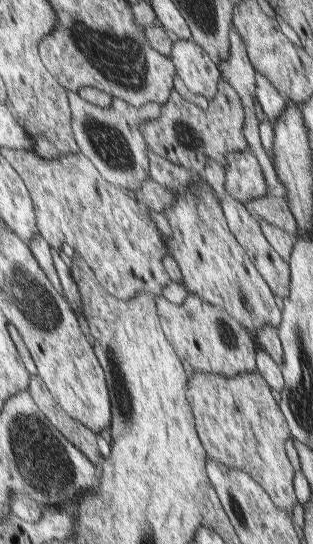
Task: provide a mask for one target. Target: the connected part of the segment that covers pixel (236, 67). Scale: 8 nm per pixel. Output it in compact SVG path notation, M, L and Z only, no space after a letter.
M232 26L232 57L222 66L223 77L234 89L237 89L246 104L245 136L249 142L250 151L256 156L262 165L262 171L266 175L270 193L280 183L274 169L274 165L268 153L264 150L260 141L260 116L258 98L256 97L255 71L250 63L244 37L238 33L238 29Z

